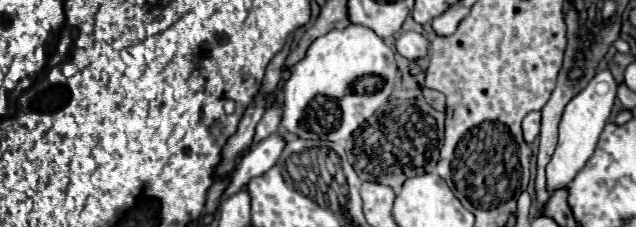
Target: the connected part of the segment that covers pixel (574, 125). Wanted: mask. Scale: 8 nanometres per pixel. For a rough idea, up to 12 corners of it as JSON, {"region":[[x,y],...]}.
{"region":[[601,70],[565,106],[547,188],[567,186],[591,158],[615,102]]}

